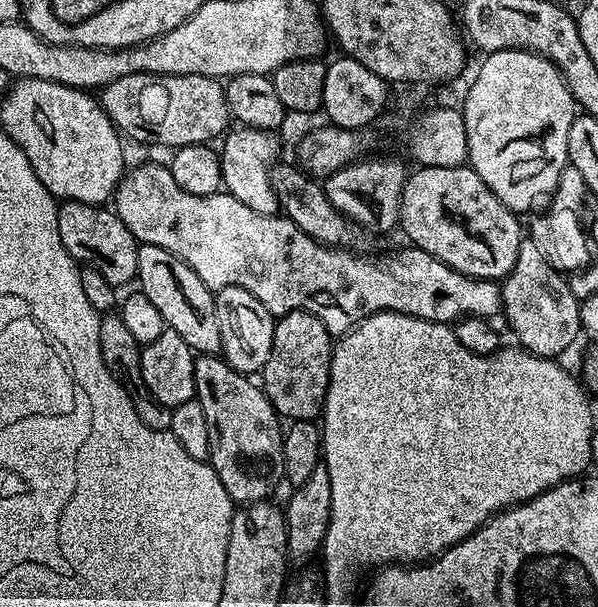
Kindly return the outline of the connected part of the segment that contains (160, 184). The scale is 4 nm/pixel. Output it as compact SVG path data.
M165 163L142 164L133 168L119 182L112 197L112 208L124 226L132 230L138 243L168 250L196 270L200 282L211 290L240 286L248 290L248 294L256 294L275 318L289 312L310 312L324 322L331 334L345 334L377 312L399 312L437 324L453 325L464 316L494 318L502 311L499 281L460 274L460 270L452 270L452 266L419 248L406 246L403 252L390 252L387 256L361 256L363 253L358 250L330 248L304 234L304 230L300 230L300 226L285 214L256 214L256 210L244 206L244 202L236 202L236 198L225 190L213 192L210 196L180 190Z

